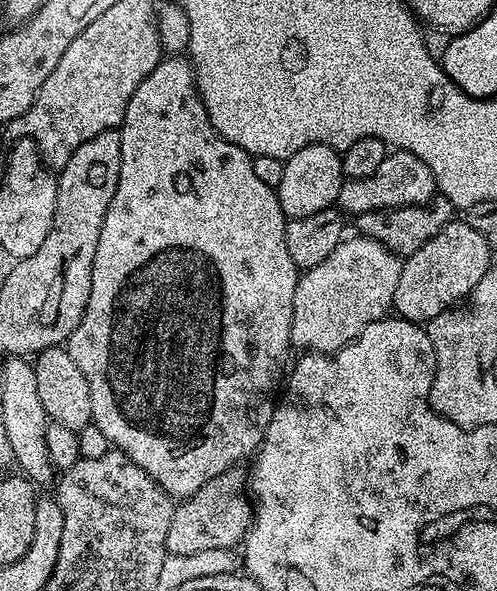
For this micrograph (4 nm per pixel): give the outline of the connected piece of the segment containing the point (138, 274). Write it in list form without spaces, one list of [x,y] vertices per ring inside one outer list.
[[[171,54],[160,60],[141,86],[133,90],[118,134],[121,138],[121,170],[117,190],[113,202],[109,202],[105,222],[101,222],[101,238],[97,238],[97,254],[93,254],[89,302],[65,347],[73,362],[81,366],[85,382],[89,382],[89,394],[93,394],[91,418],[101,434],[105,434],[118,451],[133,458],[133,462],[137,462],[137,466],[141,466],[141,470],[145,470],[145,474],[156,480],[171,497],[186,498],[201,490],[205,482],[217,478],[217,474],[225,474],[225,470],[242,465],[246,456],[247,459],[254,457],[259,451],[275,413],[277,393],[288,367],[287,355],[293,352],[293,294],[301,272],[293,258],[289,258],[289,246],[285,246],[285,226],[289,218],[281,210],[278,191],[265,186],[265,182],[260,182],[257,174],[253,174],[252,156],[229,143],[211,125],[199,89],[195,87],[195,69],[190,59]]]

